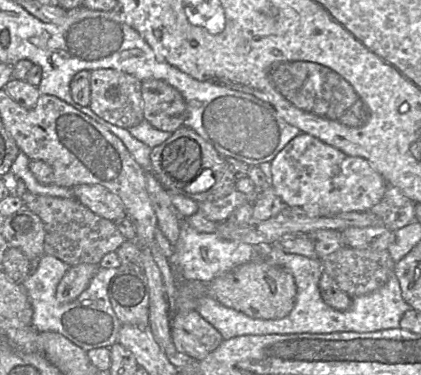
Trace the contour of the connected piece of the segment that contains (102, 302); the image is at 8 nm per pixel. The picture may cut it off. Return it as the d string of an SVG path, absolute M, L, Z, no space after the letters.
M43 254L36 271L27 278L22 286L26 290L33 309L31 324L41 332L56 332L88 352L97 348L110 348L118 341L123 323L117 318L108 295L109 283L121 273L121 267L100 270L92 278L89 287L76 300L60 303L56 299L56 289L69 265L58 258Z

